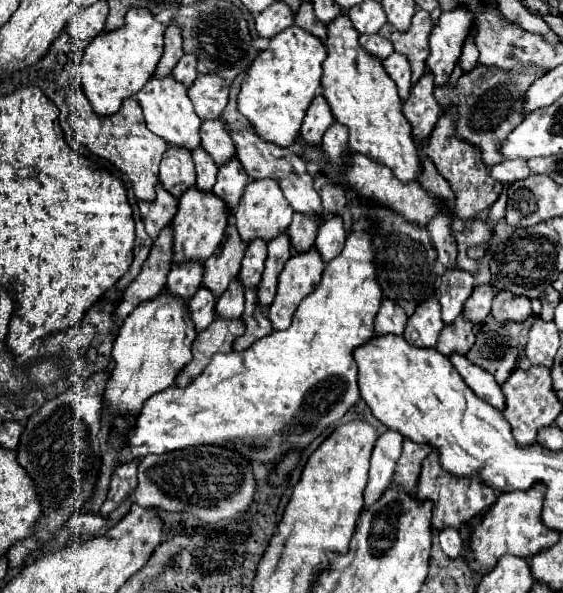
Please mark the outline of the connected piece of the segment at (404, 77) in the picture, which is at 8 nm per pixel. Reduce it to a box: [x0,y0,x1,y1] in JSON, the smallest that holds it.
[383,52,411,100]

